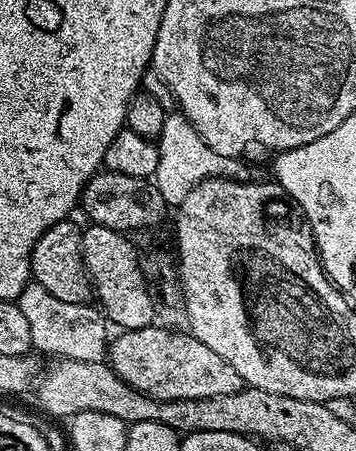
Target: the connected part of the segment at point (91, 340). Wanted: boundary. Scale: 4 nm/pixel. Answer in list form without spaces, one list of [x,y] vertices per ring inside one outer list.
[[[39,282],[26,283],[24,292],[16,299],[20,312],[28,320],[28,332],[32,332],[32,347],[35,351],[45,350],[55,354],[55,359],[71,358],[81,362],[101,362],[108,354],[106,326],[108,319],[94,304],[67,304],[52,296]]]

